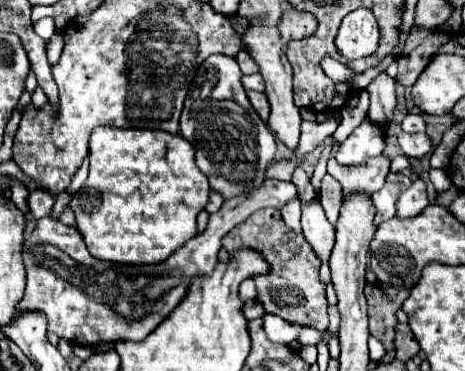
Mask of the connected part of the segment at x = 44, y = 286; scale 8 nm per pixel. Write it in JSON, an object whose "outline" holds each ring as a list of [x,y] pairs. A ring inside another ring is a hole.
{"outline":[[[265,179],[265,187],[223,203],[223,207],[209,217],[203,233],[157,265],[101,263],[89,255],[77,229],[51,217],[43,217],[37,221],[31,237],[23,243],[27,289],[17,311],[29,307],[45,311],[49,331],[73,345],[95,347],[103,341],[143,341],[185,299],[195,275],[213,273],[221,241],[235,225],[243,223],[257,209],[283,209],[293,199],[301,199],[297,185],[291,181]]]}

